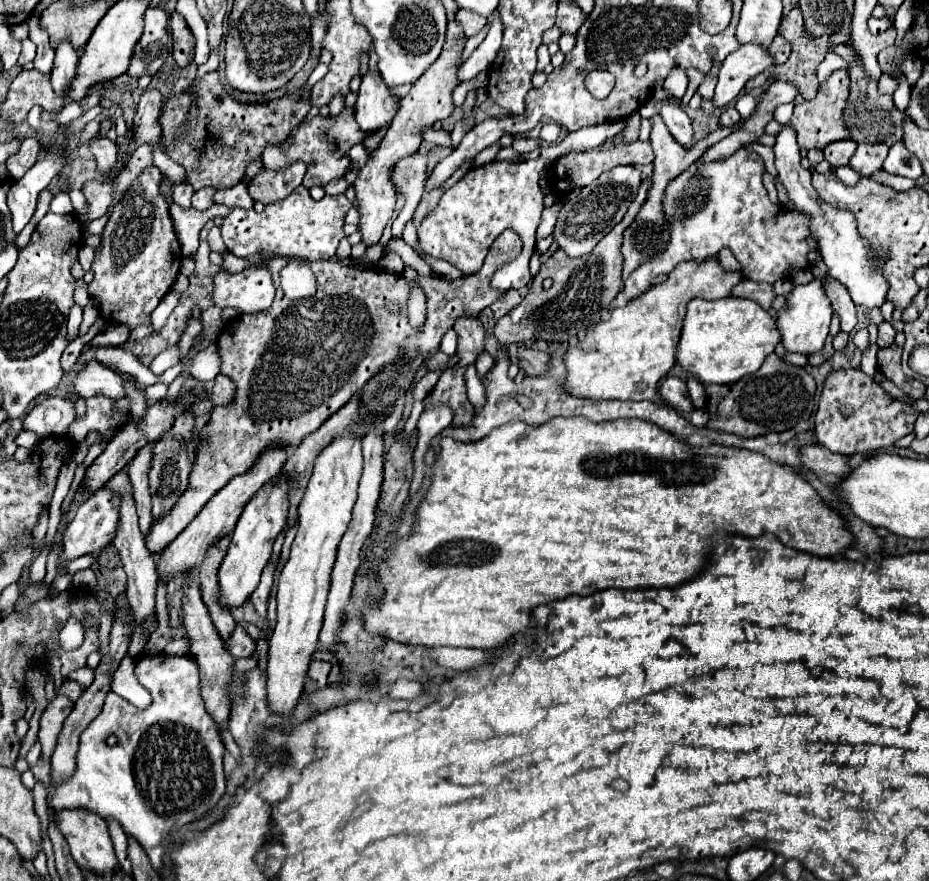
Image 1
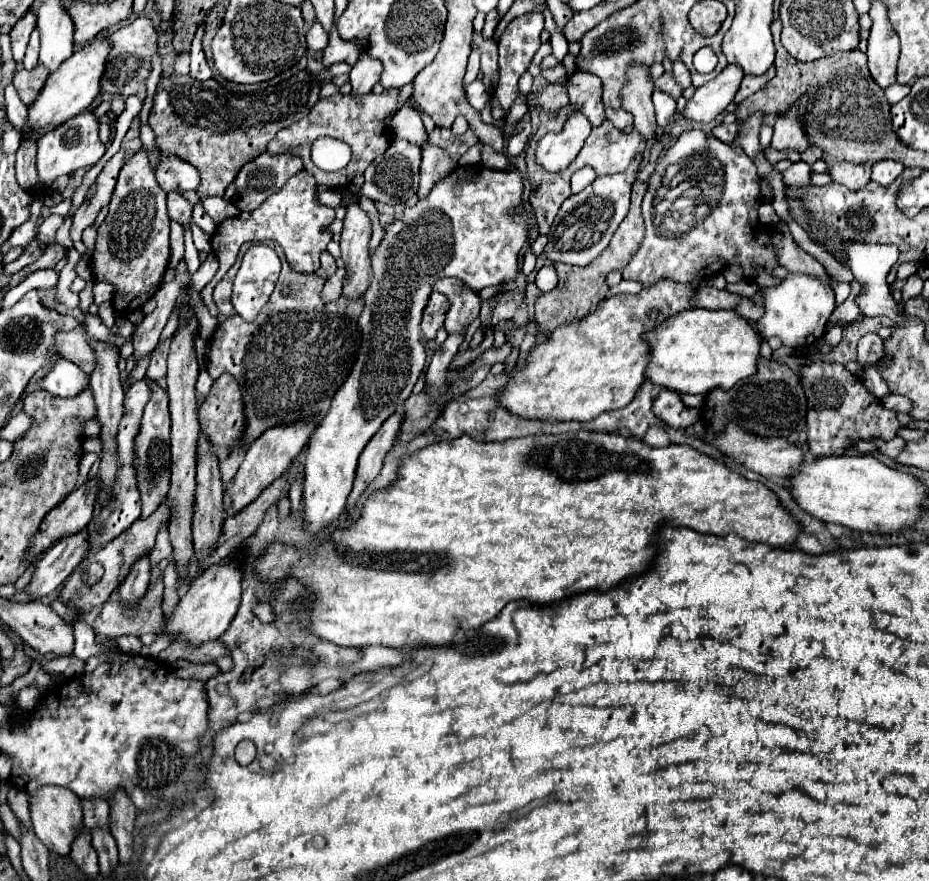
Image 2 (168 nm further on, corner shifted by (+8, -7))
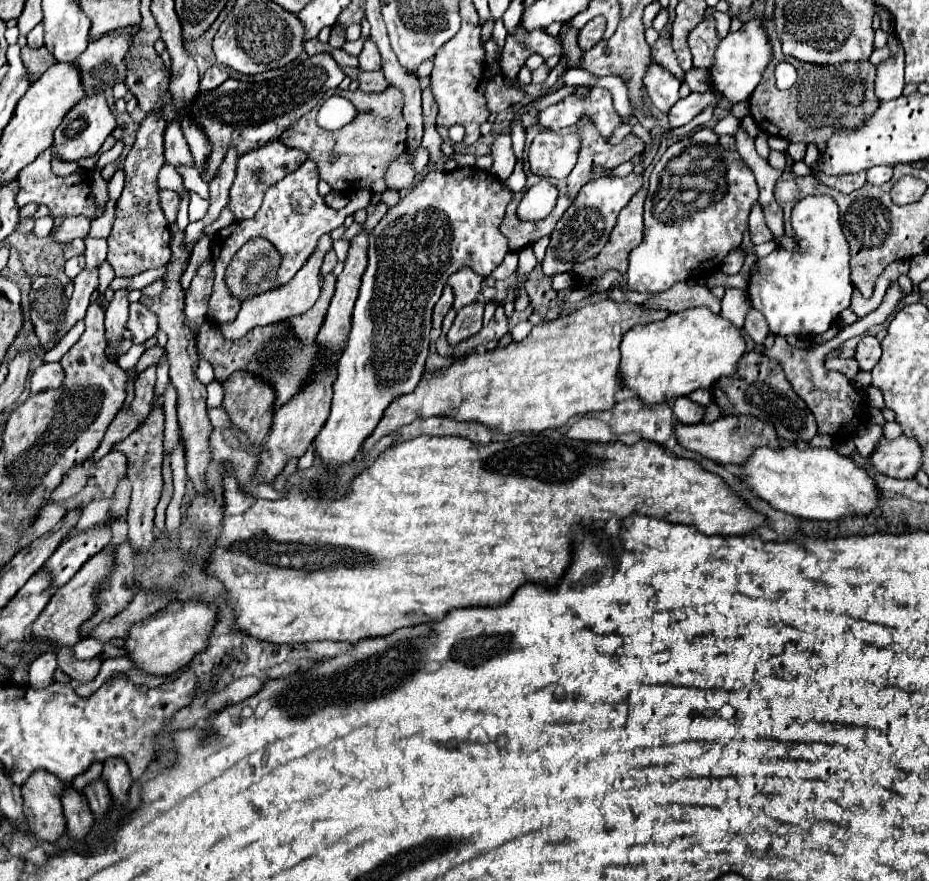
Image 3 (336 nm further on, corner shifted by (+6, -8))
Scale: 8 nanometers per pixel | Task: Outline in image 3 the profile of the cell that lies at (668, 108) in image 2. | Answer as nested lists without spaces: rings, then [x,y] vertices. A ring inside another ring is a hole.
[[[650,62],[648,70],[644,74],[644,88],[646,88],[652,104],[664,114],[668,114],[668,110],[680,98],[678,96],[680,84],[682,82],[674,74],[670,74],[666,68],[662,68],[656,62]]]

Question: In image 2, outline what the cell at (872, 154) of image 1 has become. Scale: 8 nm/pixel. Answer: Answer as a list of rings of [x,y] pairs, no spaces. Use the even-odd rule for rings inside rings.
[[[840,161],[840,163],[836,163],[828,169],[828,175],[836,183],[846,185],[848,189],[860,189],[860,187],[868,185],[870,169],[872,169],[872,163],[854,165],[854,163],[848,163],[848,161]]]

